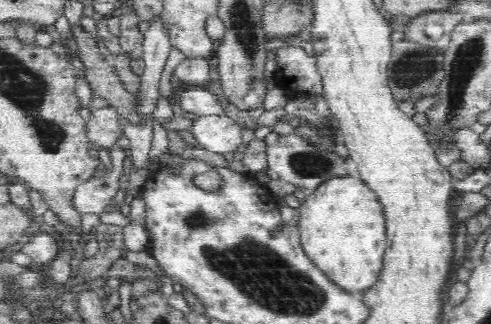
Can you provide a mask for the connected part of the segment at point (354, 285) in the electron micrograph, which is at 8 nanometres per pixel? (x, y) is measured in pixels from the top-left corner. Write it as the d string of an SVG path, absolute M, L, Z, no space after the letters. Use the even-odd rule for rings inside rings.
M346 175L346 177L336 177L329 179L328 181L322 182L316 189L311 192L307 192L305 201L299 207L299 225L297 228L300 231L300 240L302 241L302 248L306 253L306 256L310 258L314 265L321 270L331 283L342 289L343 292L347 292L354 295L360 295L362 292L366 292L368 289L373 288L373 286L378 282L380 273L383 269L383 259L386 252L386 221L382 217L382 205L378 205L378 196L361 180L356 179L351 176Z

